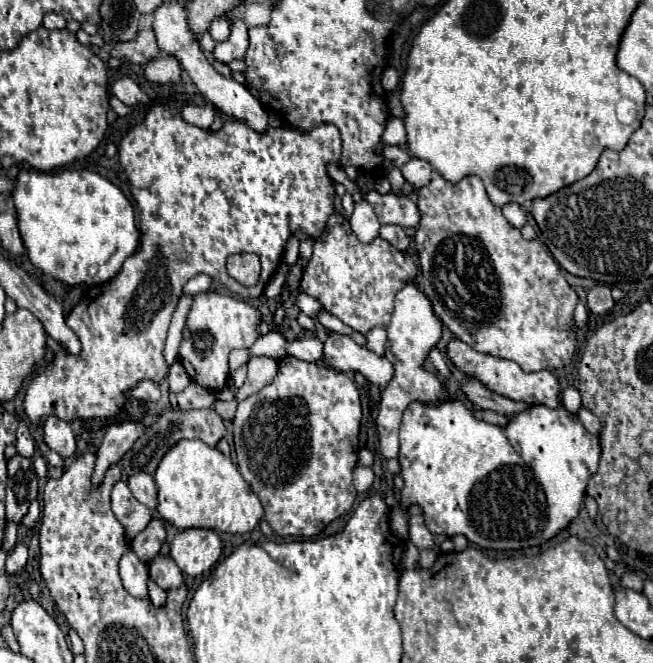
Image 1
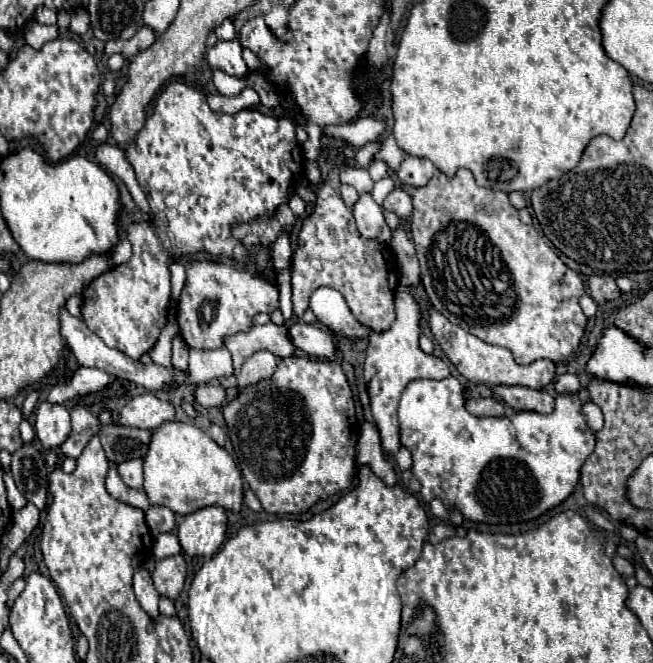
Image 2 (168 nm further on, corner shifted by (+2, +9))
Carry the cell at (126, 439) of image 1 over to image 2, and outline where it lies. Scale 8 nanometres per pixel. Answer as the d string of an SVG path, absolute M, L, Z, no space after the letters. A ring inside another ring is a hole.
M154 394L132 398L118 414L116 424L124 428L158 428L162 422L174 420L174 406Z

